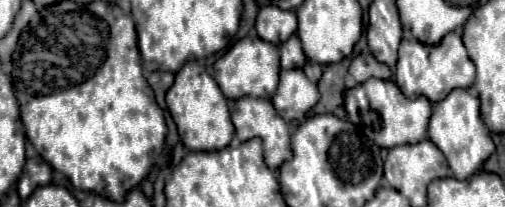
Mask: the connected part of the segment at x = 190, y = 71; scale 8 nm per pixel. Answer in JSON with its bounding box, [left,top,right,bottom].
[167,60,235,150]

